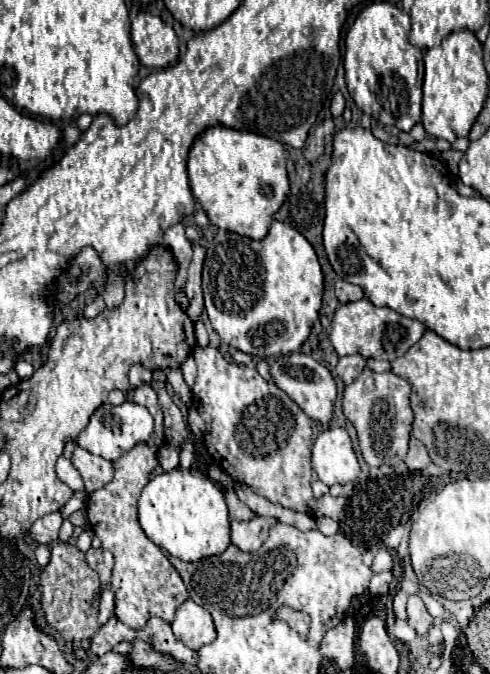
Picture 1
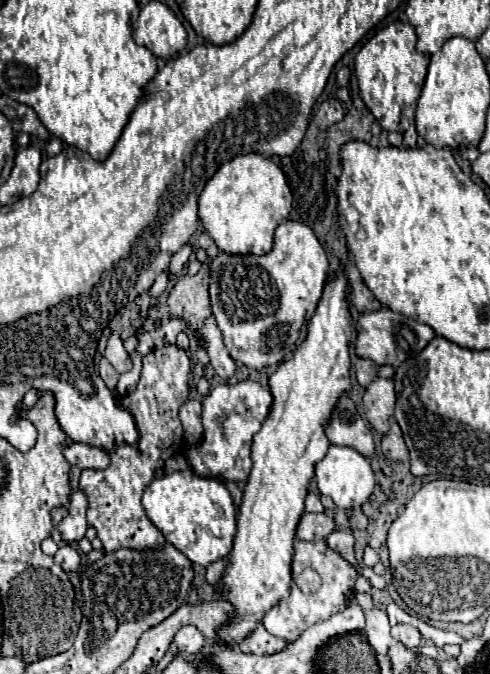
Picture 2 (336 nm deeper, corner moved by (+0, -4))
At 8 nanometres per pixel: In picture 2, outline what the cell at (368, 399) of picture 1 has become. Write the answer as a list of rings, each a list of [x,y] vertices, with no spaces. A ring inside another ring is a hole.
[[[376,378],[364,392],[362,406],[366,418],[380,436],[386,436],[390,432],[390,418],[394,416],[394,404],[396,404],[396,392],[392,380]]]

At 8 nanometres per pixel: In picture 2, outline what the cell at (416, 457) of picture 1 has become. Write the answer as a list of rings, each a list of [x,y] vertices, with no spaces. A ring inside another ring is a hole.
[[[390,420],[390,434],[382,438],[382,452],[388,460],[394,462],[406,462],[408,460],[408,448],[402,438],[402,430],[396,420]]]

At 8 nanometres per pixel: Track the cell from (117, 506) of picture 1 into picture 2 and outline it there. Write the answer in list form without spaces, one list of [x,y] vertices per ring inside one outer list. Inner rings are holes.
[[[166,346],[166,348],[158,348],[152,350],[150,354],[146,354],[142,358],[142,374],[140,374],[140,382],[138,386],[122,400],[122,406],[130,410],[130,414],[134,416],[136,422],[136,430],[138,430],[138,440],[134,444],[120,444],[116,446],[116,450],[110,456],[110,466],[106,470],[82,470],[80,476],[80,490],[86,492],[88,496],[88,526],[92,526],[100,538],[100,542],[104,544],[104,552],[116,552],[120,548],[134,548],[134,550],[142,550],[142,548],[152,548],[158,550],[166,544],[164,536],[160,534],[160,530],[148,520],[140,498],[144,488],[152,482],[154,478],[154,470],[158,466],[164,464],[164,458],[170,456],[174,452],[174,440],[182,440],[182,424],[178,420],[178,408],[188,400],[189,396],[189,378],[191,376],[192,366],[188,354],[178,348],[178,346]]]

